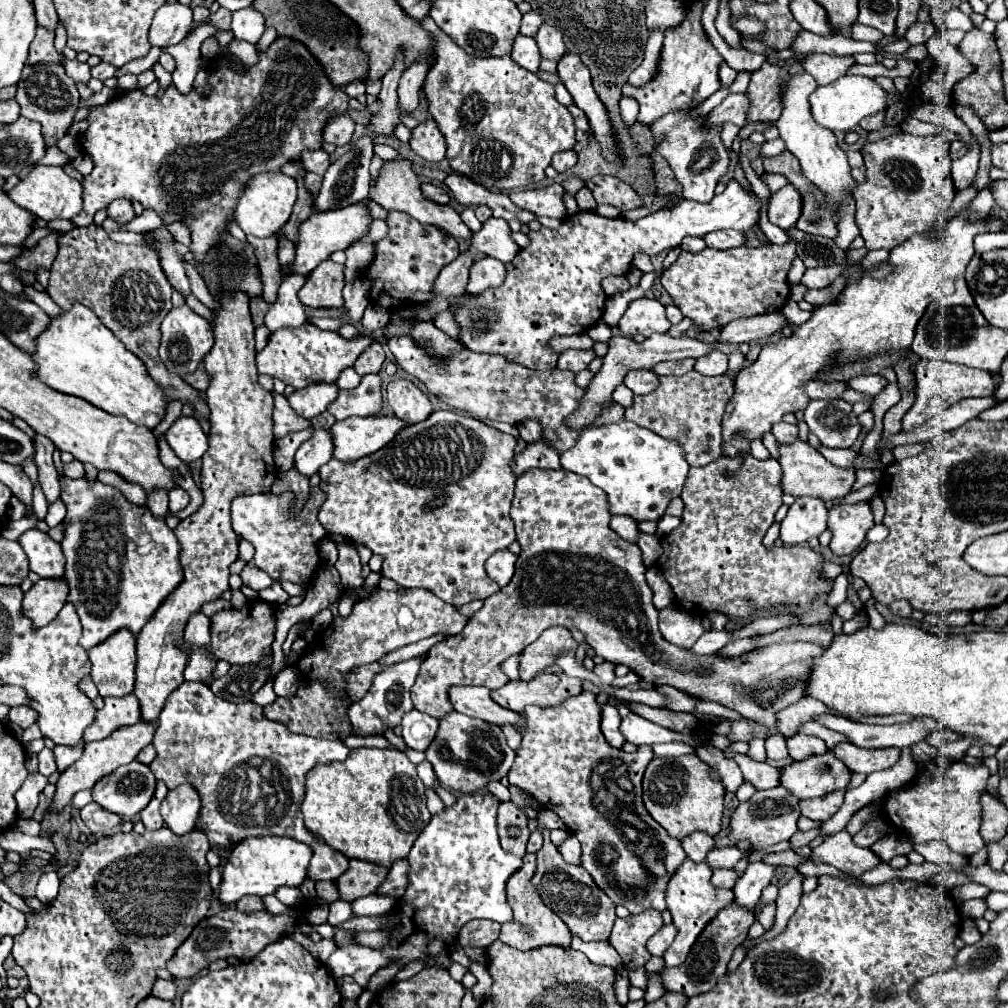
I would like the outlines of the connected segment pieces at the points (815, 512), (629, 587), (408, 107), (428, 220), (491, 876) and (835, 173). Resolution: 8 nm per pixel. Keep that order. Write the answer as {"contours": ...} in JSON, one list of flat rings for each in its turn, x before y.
{"contours":[[[796,498,786,518,780,522,780,540,784,544,802,544,826,530,828,510,820,498]],[[563,468,560,470,540,470,530,469,524,476,520,476,516,480,516,494,514,494,514,500,512,500,512,510,510,510,510,516,516,524,516,534,518,534,518,542,520,542,520,560,516,562,516,572,510,580,508,586,504,586,502,590,498,590,496,594,492,594,488,600,484,600,484,606,482,610,478,610,466,624,466,628,456,634,456,636,450,636,442,642,438,642,436,646,432,646,432,650,428,652,428,658,424,660,424,666,420,666,420,676,416,678,416,684,412,686,412,704,416,710,432,716,432,718,440,718,440,716,446,716,448,710,452,712,452,704,448,700,448,688,452,686,484,686,488,690,496,690,500,686,504,686,506,682,510,682,510,678,500,670,500,664,512,656,512,654,518,654,522,652,528,644,532,644,532,640,536,640,536,636,540,636,540,632,544,632,546,628,550,626,576,626,586,642,594,648,594,652,598,656,602,656,604,660,612,662,612,664,624,664,628,666,642,682,646,684,668,684,668,686,674,686,698,700,710,700,710,702,716,702,716,704,722,704,730,710,736,710,738,714,742,716,748,716,752,720,760,720,760,724,772,724,772,716,780,710,780,708,786,708,794,702,798,702,804,694,806,694,806,684,808,684,808,674,812,672,812,662,816,656,822,654,822,648,812,644,812,642,792,642,792,644,768,644,768,646,762,646,762,648,756,648,744,656,738,656,738,658,724,658,724,656,718,656,718,654,710,654,710,656,698,656,690,650,684,650,684,648,678,648,670,642,666,642,658,630,658,610,652,606,652,590,644,578,646,570,644,570,644,562,642,562,642,552,638,548,638,544,630,544,626,540,622,540,614,530,610,530,608,522,612,516,608,516,608,512,604,512,604,492,600,492,600,488,596,488,592,482,588,482,588,478,574,474]],[[416,62,402,74,400,86,398,86,398,104,402,114,412,114,418,108,420,88,424,84,428,68,430,66,426,62]],[[396,160,396,162,384,162,384,166,378,172,376,182,370,188,370,200,374,200,376,204,380,204,386,210,396,210,396,212,404,212,408,216,412,216,414,220,422,222,422,224,432,224,438,226,442,230,446,230,450,236,454,238,470,238,470,230,468,226,460,220,460,214,450,208,450,206,440,206,432,200,428,200,422,190,420,190,420,180,414,174,410,160]],[[490,792,460,794,452,806,430,818,430,824,422,830,408,856,408,888,400,902,386,912,390,918,382,928,390,934,388,944,382,948,352,944,332,952,326,966,336,980,352,976,364,988,376,970,390,964,406,966,416,960,424,962,426,968,450,968,450,946,464,924,476,918,506,924,512,918,506,882,520,870,522,858,504,852,498,842,498,806,500,800]],[[798,72,798,74,786,74,782,80,782,116,776,122,776,128,780,130,780,138,786,144,786,150,790,150,802,166,804,176,812,180,826,196,828,200,836,200,838,204,838,216,842,210,842,196,844,192,852,192,856,188,856,182,850,176,850,166,846,160,846,154,838,148,836,136,832,130,820,126,810,112,810,102,808,96,818,88,816,80,808,72]]]}

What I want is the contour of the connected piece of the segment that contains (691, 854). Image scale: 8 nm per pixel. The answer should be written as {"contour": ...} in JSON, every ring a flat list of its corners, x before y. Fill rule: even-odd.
{"contour":[[694,832,692,836,682,840,682,848,690,860,700,864,700,862,706,862,708,852,714,848,714,838,708,834,702,834,702,832]]}

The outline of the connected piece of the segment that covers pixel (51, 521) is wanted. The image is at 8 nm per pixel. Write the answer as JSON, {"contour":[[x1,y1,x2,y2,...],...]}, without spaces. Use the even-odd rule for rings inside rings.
{"contour":[[58,500,56,504,52,504,52,506,48,508,48,514,46,514,46,524,48,524,50,528,54,528,54,526,58,526,58,524,64,520,64,516,66,516,64,504,62,504,62,500]]}

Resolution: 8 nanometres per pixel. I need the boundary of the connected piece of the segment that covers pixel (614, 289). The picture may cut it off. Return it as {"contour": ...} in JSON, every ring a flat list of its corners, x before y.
{"contour":[[612,276,612,278,602,280,602,290,606,292,606,296,614,296,618,292,630,290,630,284,628,284,626,276]]}

